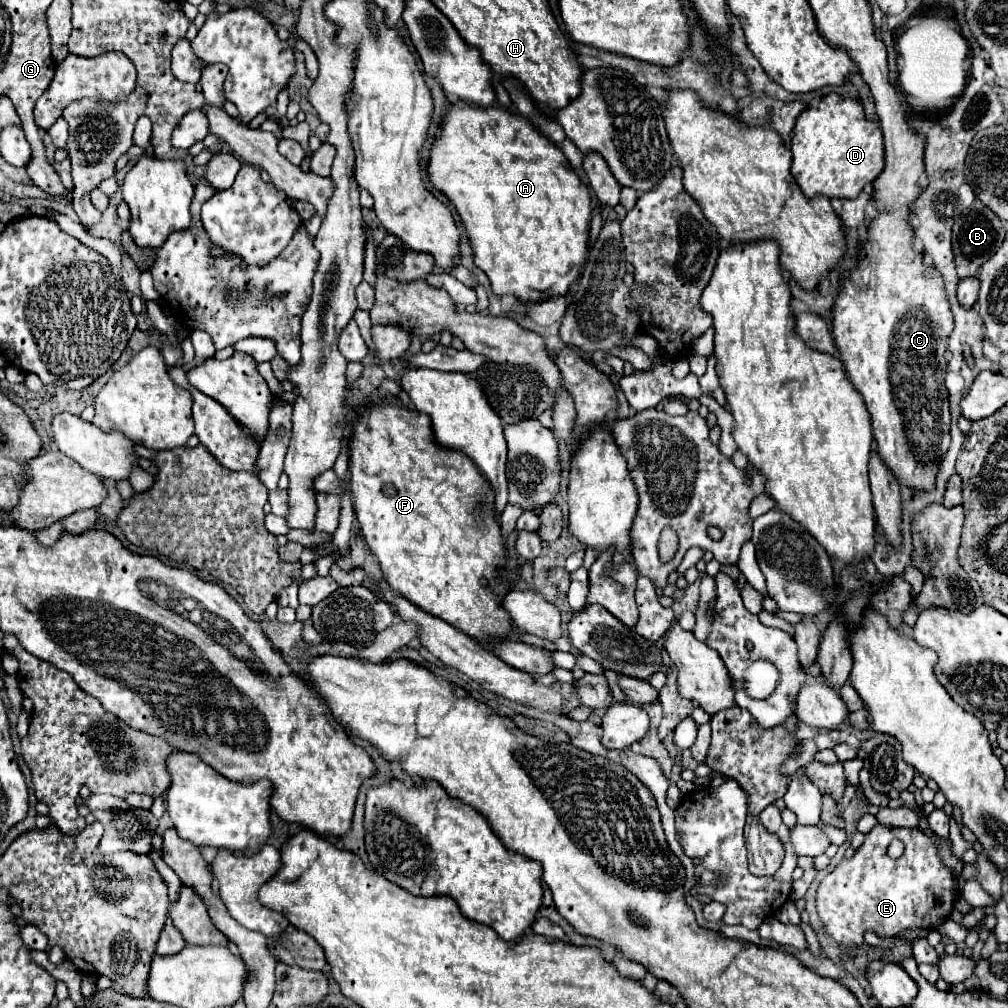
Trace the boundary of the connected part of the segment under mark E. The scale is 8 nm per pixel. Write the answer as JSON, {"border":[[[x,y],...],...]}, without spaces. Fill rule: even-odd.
{"border":[[[876,823],[872,831],[866,835],[864,843],[856,849],[856,853],[850,859],[842,859],[834,871],[830,871],[818,885],[816,891],[816,911],[820,915],[820,921],[824,925],[824,931],[844,949],[856,949],[862,947],[864,933],[874,931],[880,939],[898,937],[900,931],[912,931],[912,929],[938,929],[954,909],[954,903],[958,901],[960,891],[956,889],[956,877],[950,871],[950,867],[944,865],[944,861],[938,855],[938,849],[934,847],[932,839],[922,833],[918,827],[886,827],[882,823]],[[892,839],[900,839],[904,843],[904,853],[898,859],[888,857],[886,849]]]}

